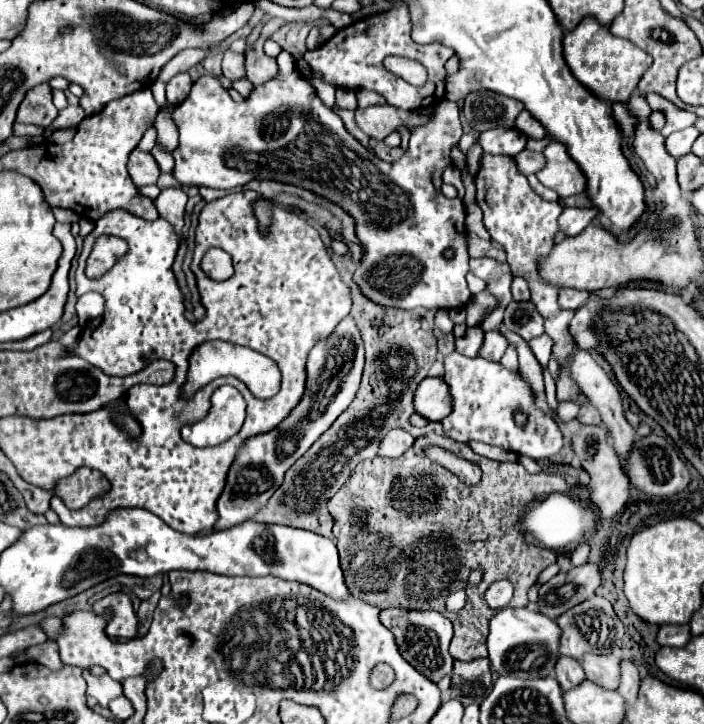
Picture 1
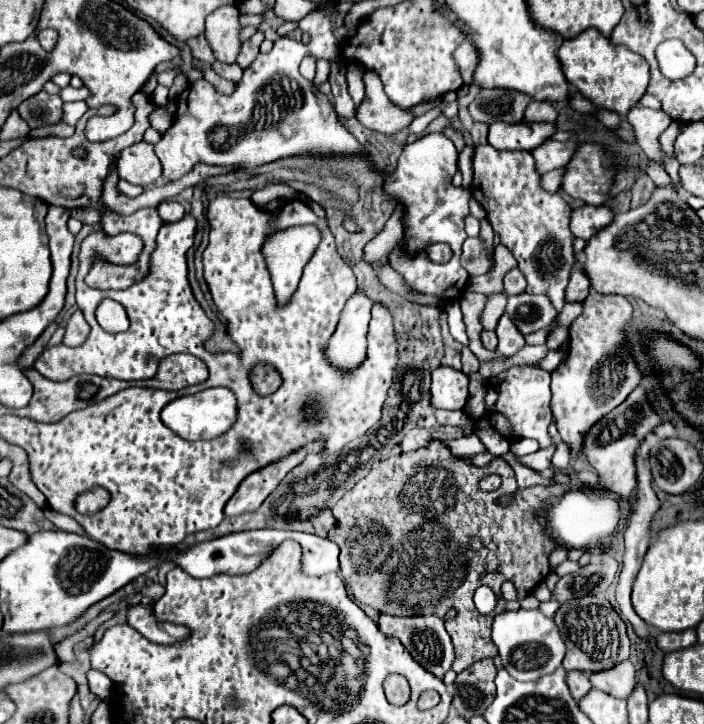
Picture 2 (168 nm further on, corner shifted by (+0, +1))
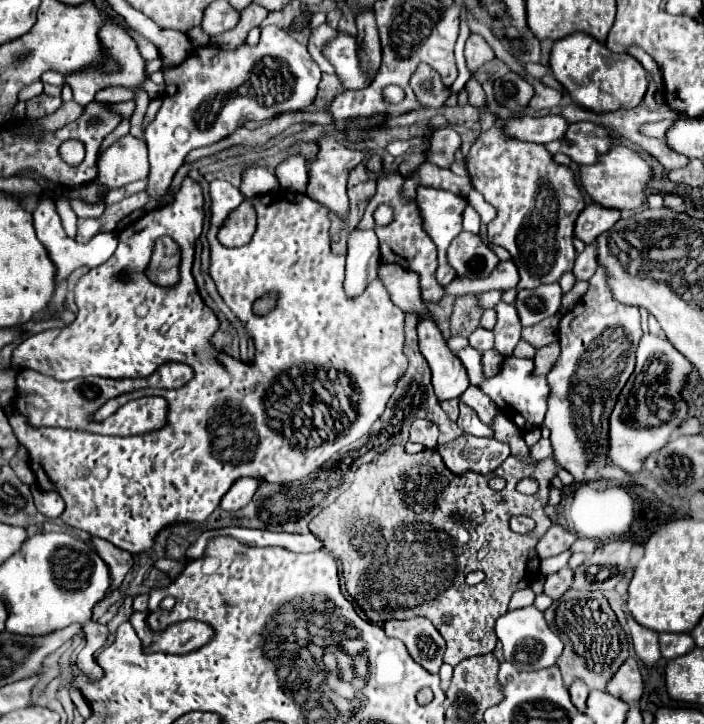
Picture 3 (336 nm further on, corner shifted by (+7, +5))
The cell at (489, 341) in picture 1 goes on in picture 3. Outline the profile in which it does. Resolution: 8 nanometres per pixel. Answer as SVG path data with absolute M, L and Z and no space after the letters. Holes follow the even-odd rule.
M499 302L495 306L497 312L497 326L493 330L495 334L495 350L509 358L513 356L513 348L521 338L521 320L517 316L517 310L513 304L507 302Z

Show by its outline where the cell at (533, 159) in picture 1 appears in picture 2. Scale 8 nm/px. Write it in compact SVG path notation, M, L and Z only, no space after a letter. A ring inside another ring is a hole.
M546 140L544 144L532 150L532 156L536 160L536 172L546 174L550 170L562 168L572 158L572 148L576 148L574 140L568 140L568 142Z

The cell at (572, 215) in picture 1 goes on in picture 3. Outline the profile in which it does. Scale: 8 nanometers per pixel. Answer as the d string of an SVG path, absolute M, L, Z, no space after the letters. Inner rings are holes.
M589 204L577 218L575 236L585 244L591 244L597 240L599 234L607 232L619 220L619 216L621 216L619 210L603 208L599 204Z

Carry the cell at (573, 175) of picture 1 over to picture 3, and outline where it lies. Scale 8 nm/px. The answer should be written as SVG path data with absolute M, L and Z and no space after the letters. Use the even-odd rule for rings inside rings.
M617 144L605 156L599 156L599 162L593 166L581 166L581 184L585 186L587 194L605 208L617 210L637 210L641 208L649 194L651 194L651 180L653 170L651 166L633 150Z

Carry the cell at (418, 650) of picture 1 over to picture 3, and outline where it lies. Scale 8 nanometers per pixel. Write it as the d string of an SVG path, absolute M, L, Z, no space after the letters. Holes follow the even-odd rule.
M425 618L411 620L389 620L385 622L385 632L389 638L397 638L405 644L411 658L421 664L427 672L437 674L443 664L445 640Z

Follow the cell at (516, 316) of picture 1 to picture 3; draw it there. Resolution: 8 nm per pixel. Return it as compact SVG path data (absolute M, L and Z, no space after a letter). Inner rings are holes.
M559 282L537 286L533 290L521 290L515 300L515 308L519 312L521 324L533 326L557 314L561 306L561 298L563 298L563 292Z

